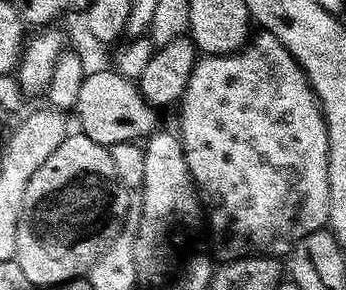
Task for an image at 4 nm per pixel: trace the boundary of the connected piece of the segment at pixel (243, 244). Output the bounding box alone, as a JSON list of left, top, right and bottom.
[177,30,329,260]

